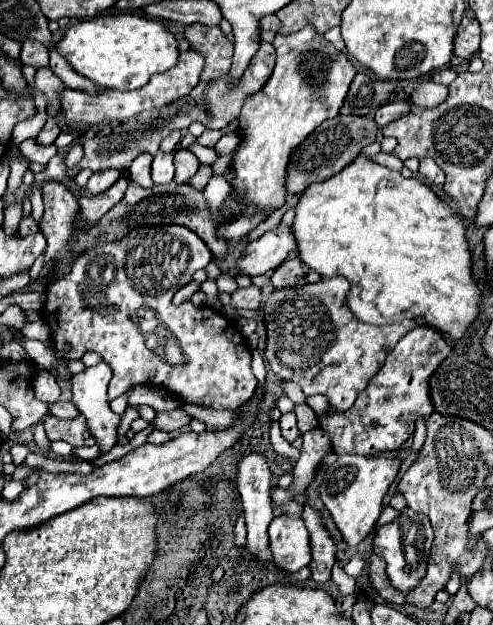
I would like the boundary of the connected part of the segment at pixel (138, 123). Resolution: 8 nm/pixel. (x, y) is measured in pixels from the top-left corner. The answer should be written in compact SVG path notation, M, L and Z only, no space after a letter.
M261 41L259 51L255 53L255 57L249 63L249 69L243 73L243 81L239 85L227 85L229 79L219 79L219 81L211 81L211 83L199 83L187 97L179 99L177 103L165 105L163 109L153 109L151 113L141 113L139 117L133 117L131 121L125 121L123 125L113 127L113 131L103 137L103 139L89 139L85 143L85 157L81 159L81 163L69 171L69 175L73 177L75 173L79 173L81 169L91 169L91 171L103 171L103 169L117 169L117 171L127 171L131 161L141 155L141 153L151 153L155 155L159 151L159 143L175 129L187 129L193 121L201 121L205 127L209 129L221 129L225 125L229 125L237 115L239 109L243 105L243 97L247 97L247 93L259 91L267 77L271 75L271 69L275 65L275 49L273 45L269 45L267 41Z

